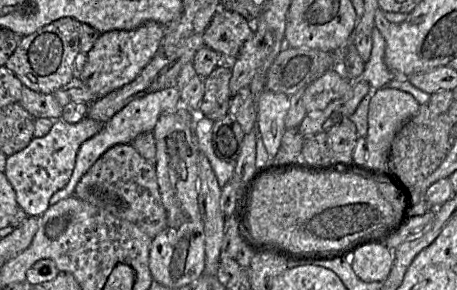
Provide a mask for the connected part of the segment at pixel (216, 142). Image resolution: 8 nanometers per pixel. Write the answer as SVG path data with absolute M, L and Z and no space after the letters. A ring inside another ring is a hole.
M230 114L215 121L212 143L217 157L226 162L236 163L242 150L244 136L241 125Z

